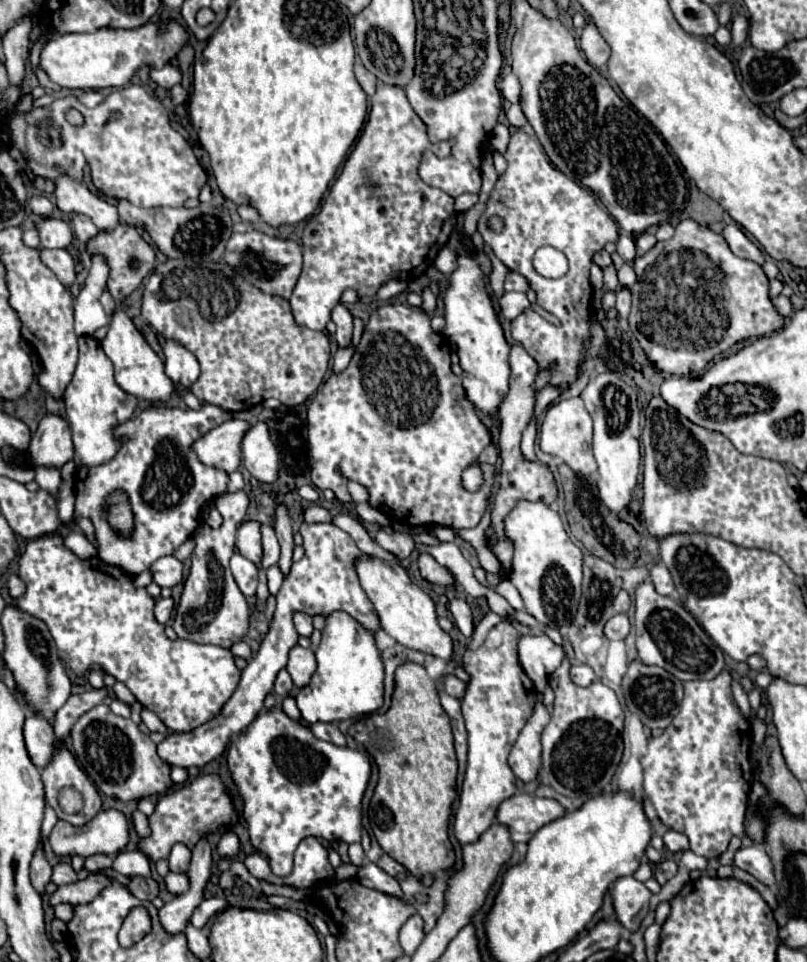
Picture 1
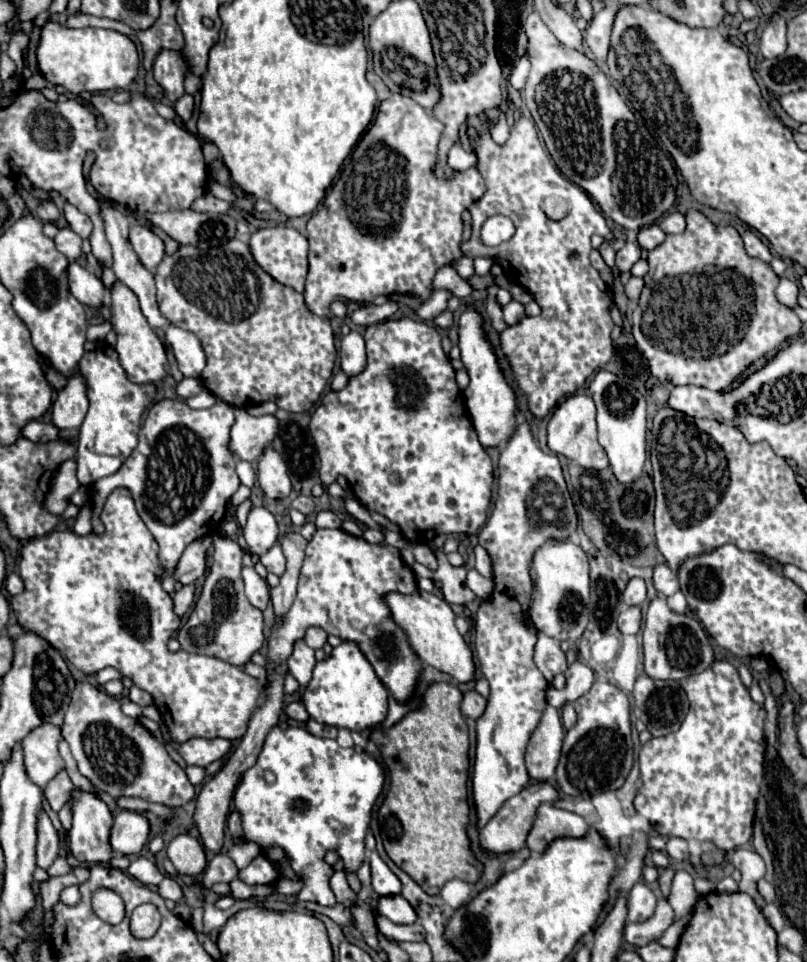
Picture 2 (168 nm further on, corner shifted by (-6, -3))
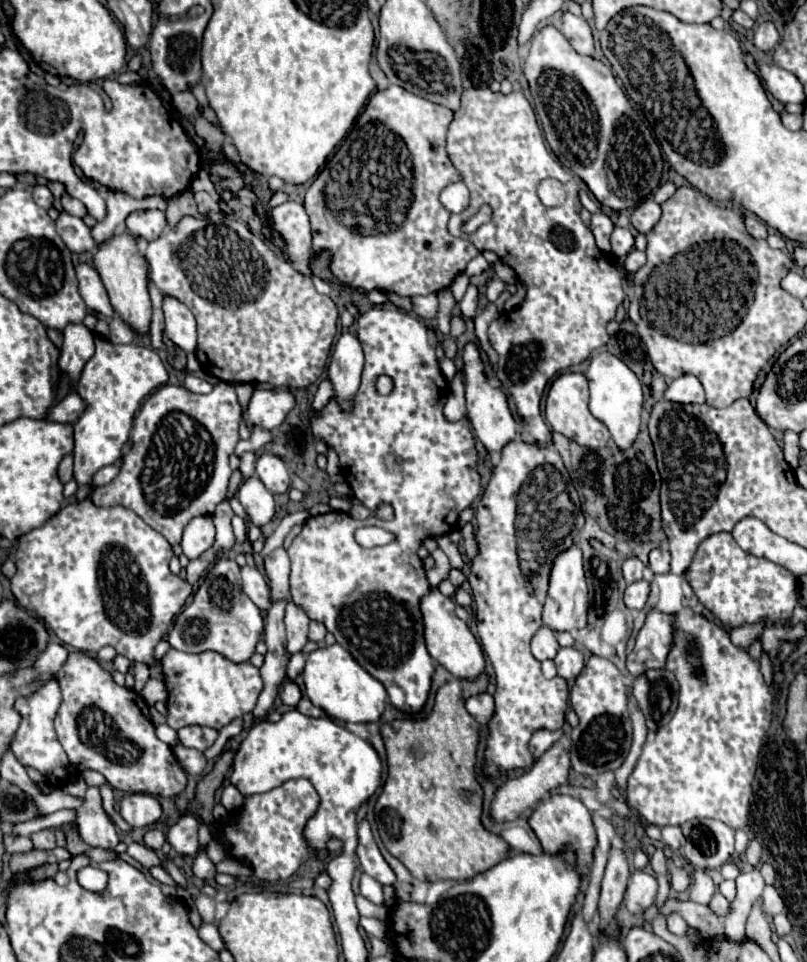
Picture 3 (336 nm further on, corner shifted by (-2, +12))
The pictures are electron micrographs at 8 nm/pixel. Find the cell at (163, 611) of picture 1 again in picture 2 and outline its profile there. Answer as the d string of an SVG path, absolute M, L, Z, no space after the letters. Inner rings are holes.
M194 584L182 586L182 590L172 596L172 600L174 600L174 614L176 616L184 616L186 610L190 608L192 600L194 600Z

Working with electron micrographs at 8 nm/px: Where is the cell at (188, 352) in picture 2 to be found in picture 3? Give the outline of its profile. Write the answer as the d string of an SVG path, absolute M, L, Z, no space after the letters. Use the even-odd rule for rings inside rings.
M164 295L162 311L166 319L166 337L174 341L182 351L192 353L196 349L196 319L192 311L170 295Z

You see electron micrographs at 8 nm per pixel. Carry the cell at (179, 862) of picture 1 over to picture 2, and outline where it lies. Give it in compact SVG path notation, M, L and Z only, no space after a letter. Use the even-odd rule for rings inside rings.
M188 834L176 836L168 846L168 858L172 860L178 874L198 876L206 870L206 854L204 848Z

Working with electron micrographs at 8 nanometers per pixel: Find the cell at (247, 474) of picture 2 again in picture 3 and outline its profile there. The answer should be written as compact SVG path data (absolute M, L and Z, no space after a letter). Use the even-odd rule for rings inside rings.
M254 425L250 433L251 435L248 441L238 441L236 451L234 451L238 457L240 457L244 451L258 451L258 449L262 449L264 445L274 438L272 431L266 431L266 429L262 429L262 427L258 427L258 425Z

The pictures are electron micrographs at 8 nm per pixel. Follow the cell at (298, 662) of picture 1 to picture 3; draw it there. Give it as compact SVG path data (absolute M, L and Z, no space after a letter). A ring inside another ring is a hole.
M288 601L286 615L284 615L288 653L300 653L302 647L308 643L308 623L310 623L310 617L306 615L306 611L300 605Z

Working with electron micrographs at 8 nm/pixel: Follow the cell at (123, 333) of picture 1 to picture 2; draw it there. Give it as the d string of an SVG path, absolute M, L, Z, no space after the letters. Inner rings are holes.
M116 282L112 286L110 310L112 310L110 324L118 336L118 342L116 342L118 360L126 370L128 380L136 384L160 384L166 378L166 350L164 350L164 344L154 334L154 330L148 326L148 320L140 310L136 294L130 288L124 288L124 284Z

